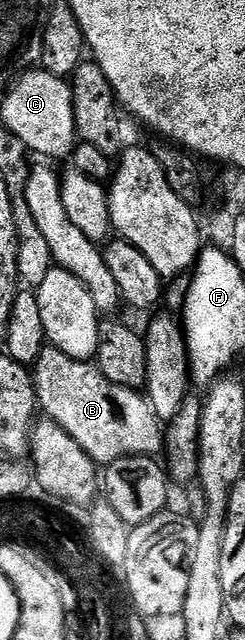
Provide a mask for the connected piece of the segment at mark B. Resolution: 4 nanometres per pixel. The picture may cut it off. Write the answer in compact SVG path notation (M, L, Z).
M47 345L33 363L32 377L41 413L60 424L95 464L109 464L133 454L163 453L164 423L156 416L150 399L145 393L108 380L93 361L81 362Z

